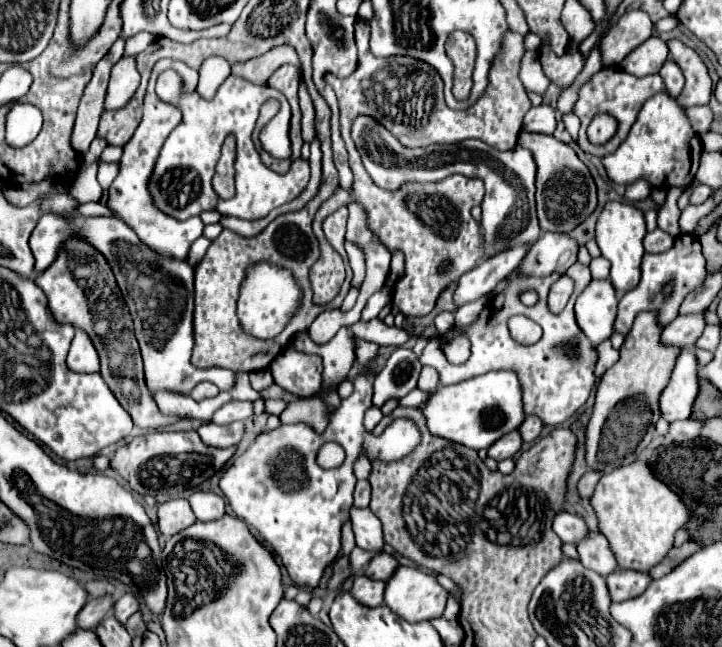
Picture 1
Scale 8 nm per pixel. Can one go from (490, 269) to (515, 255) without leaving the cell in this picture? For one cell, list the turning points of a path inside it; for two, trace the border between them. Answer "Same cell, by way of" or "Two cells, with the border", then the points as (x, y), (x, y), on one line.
Same cell, by way of (494, 264), (506, 267)

